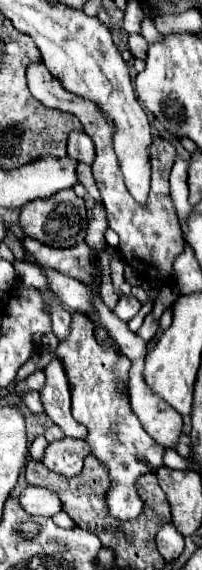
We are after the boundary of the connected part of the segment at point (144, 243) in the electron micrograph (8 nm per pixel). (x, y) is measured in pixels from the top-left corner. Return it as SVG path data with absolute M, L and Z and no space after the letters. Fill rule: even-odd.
M42 62L30 64L26 74L28 74L28 88L38 102L42 102L48 108L58 108L58 110L74 114L82 122L84 132L94 140L96 160L92 164L92 172L94 172L94 178L96 178L96 184L100 188L102 202L104 202L104 208L106 208L106 214L108 214L108 226L120 236L118 254L122 256L122 260L126 260L126 264L136 268L144 278L167 280L174 271L174 258L184 250L182 230L180 230L180 224L178 224L178 218L176 218L176 212L174 212L174 204L170 200L170 190L168 190L168 176L170 176L172 162L176 158L174 146L164 138L154 138L152 148L150 148L152 150L150 198L148 198L146 206L140 206L124 186L122 172L120 172L120 166L118 166L118 158L116 158L114 148L112 148L112 124L106 124L100 108L94 102L64 90L62 84L48 72L48 68Z

